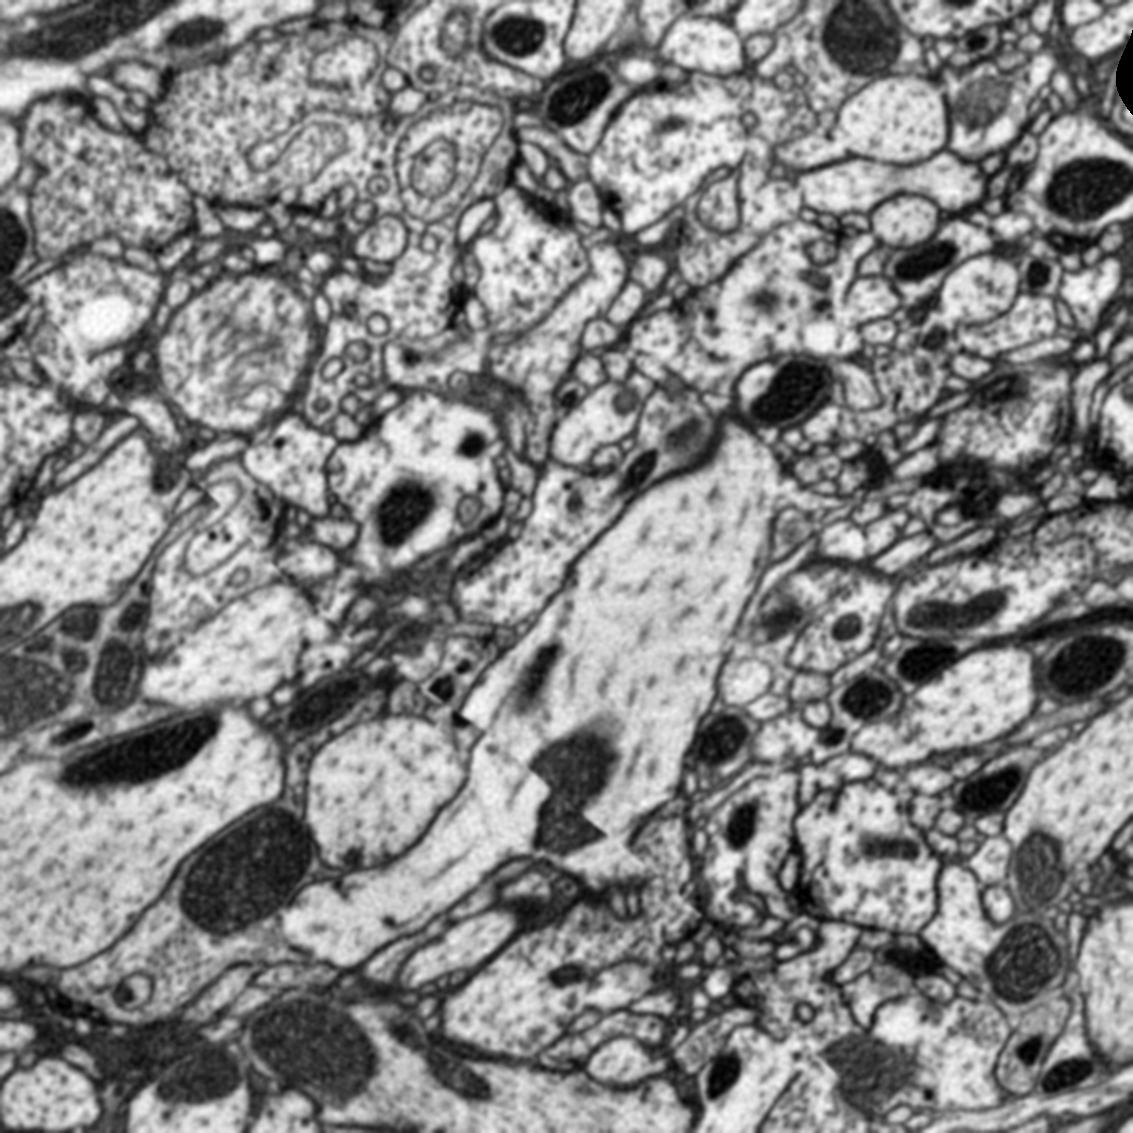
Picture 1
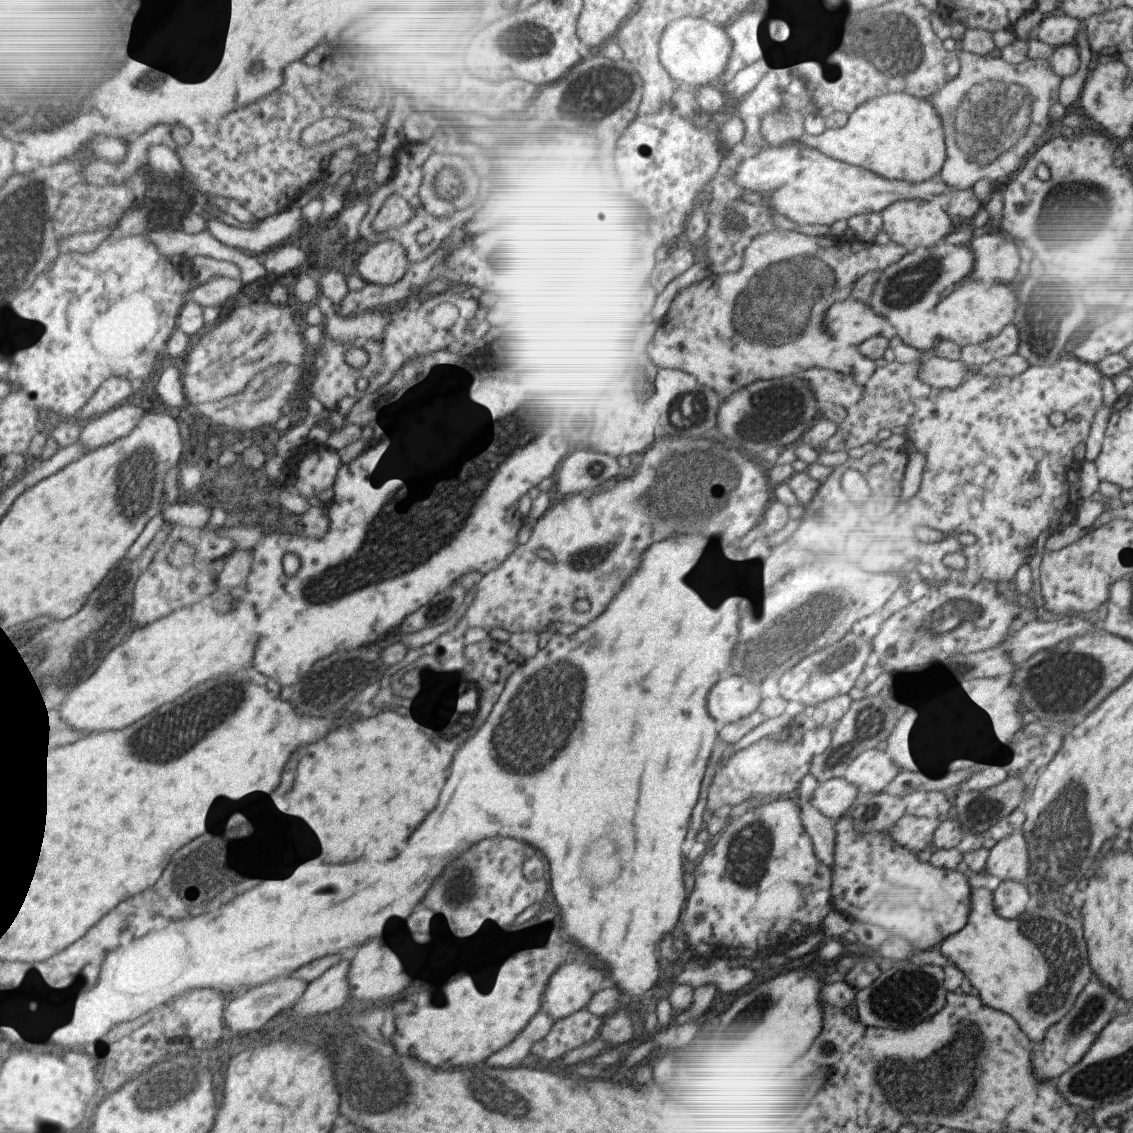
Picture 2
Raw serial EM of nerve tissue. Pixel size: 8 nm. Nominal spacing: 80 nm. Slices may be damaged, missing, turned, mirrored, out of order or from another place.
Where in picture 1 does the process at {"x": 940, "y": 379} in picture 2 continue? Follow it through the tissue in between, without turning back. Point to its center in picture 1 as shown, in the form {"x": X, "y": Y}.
{"x": 970, "y": 368}

